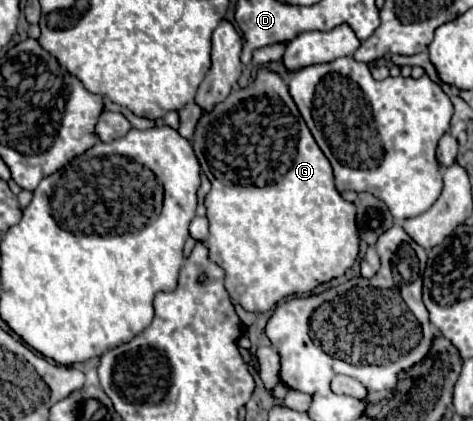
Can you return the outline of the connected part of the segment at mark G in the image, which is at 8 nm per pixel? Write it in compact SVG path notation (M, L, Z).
M258 68L256 78L240 88L232 88L232 94L228 94L228 98L224 102L218 102L212 110L202 112L202 118L196 124L196 130L192 134L192 148L194 154L200 162L200 170L206 174L206 178L210 180L212 188L204 198L204 206L206 206L206 218L208 218L208 238L206 238L206 246L208 246L208 258L212 262L216 262L222 270L224 270L224 286L230 294L230 298L234 302L238 302L244 310L248 312L270 312L280 300L294 296L294 294L304 294L304 292L312 292L316 286L342 276L358 258L358 230L356 230L356 208L354 204L346 202L340 192L334 186L334 174L332 174L332 166L328 162L328 158L322 154L322 150L318 148L316 140L312 138L304 118L300 116L300 112L296 110L296 104L292 102L292 96L288 94L288 84L284 82L284 78L278 72L272 72L270 68Z

